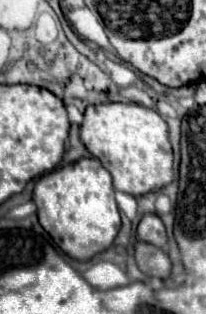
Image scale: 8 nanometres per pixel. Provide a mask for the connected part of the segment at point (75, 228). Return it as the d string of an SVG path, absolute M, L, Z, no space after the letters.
M80 158L74 164L42 174L34 184L32 202L38 208L40 226L64 254L76 260L90 260L94 254L110 248L120 230L112 178L98 158Z

